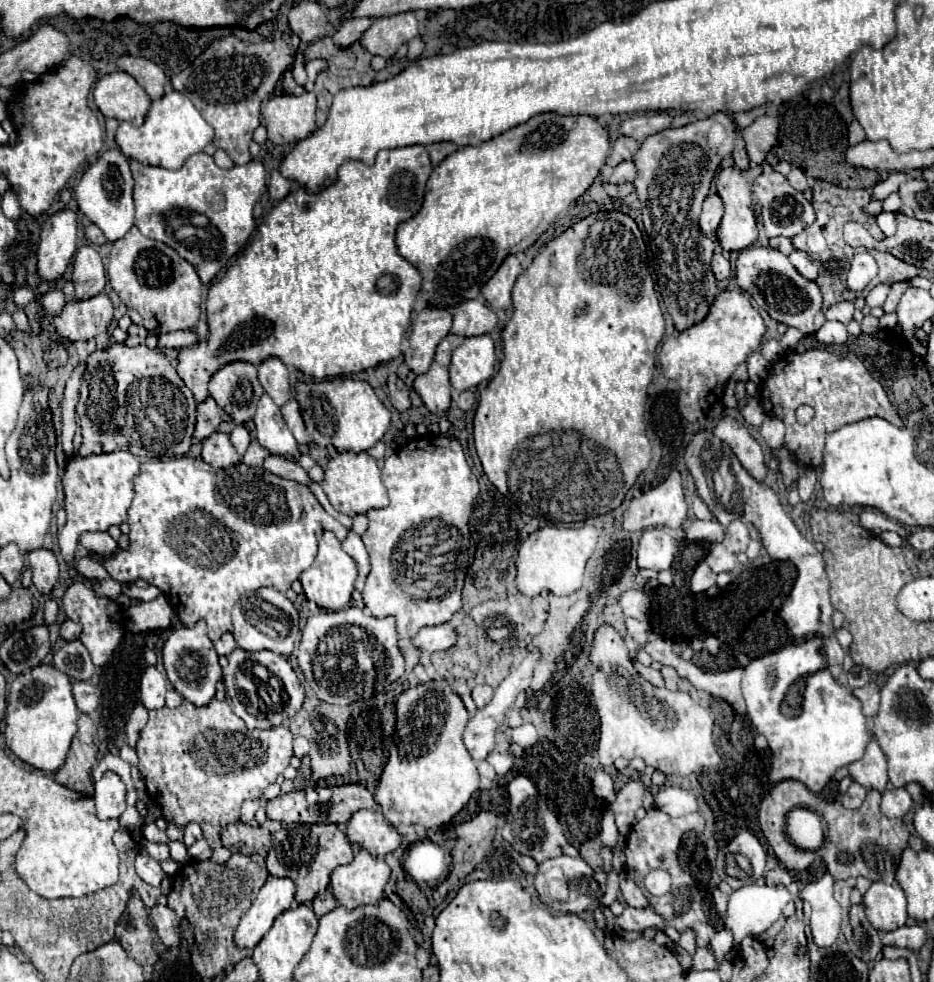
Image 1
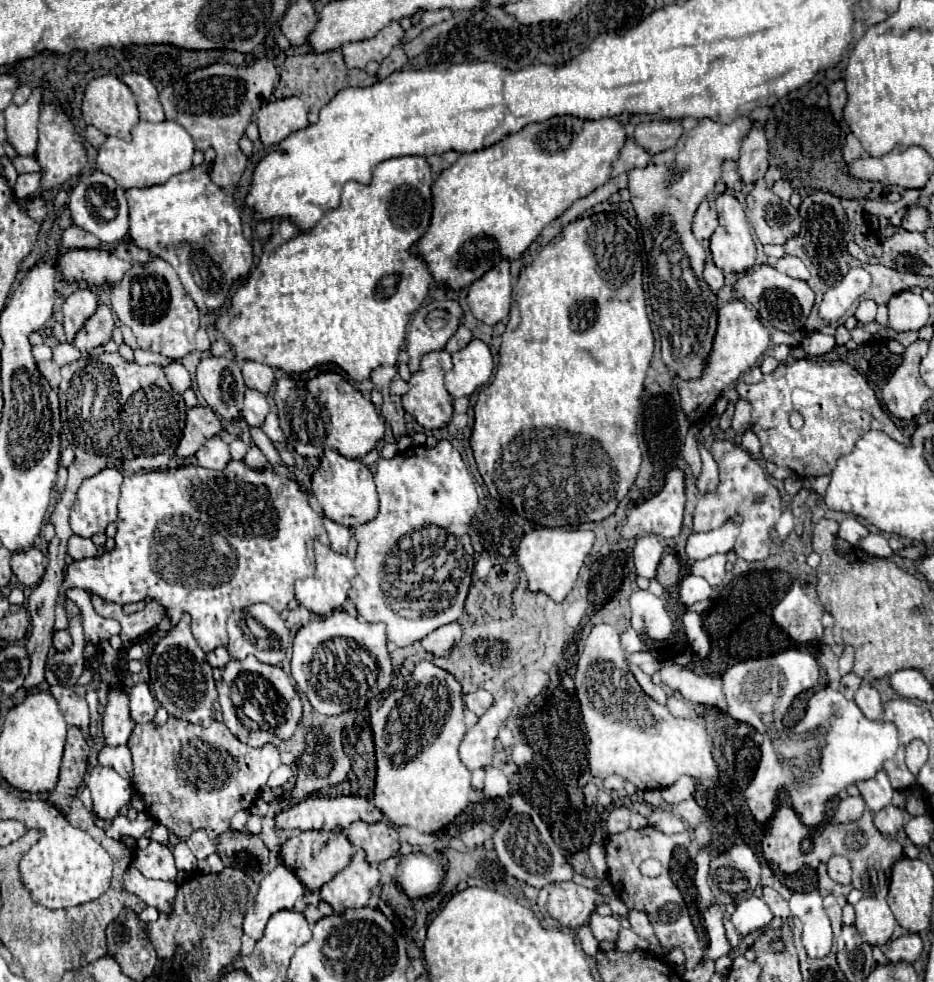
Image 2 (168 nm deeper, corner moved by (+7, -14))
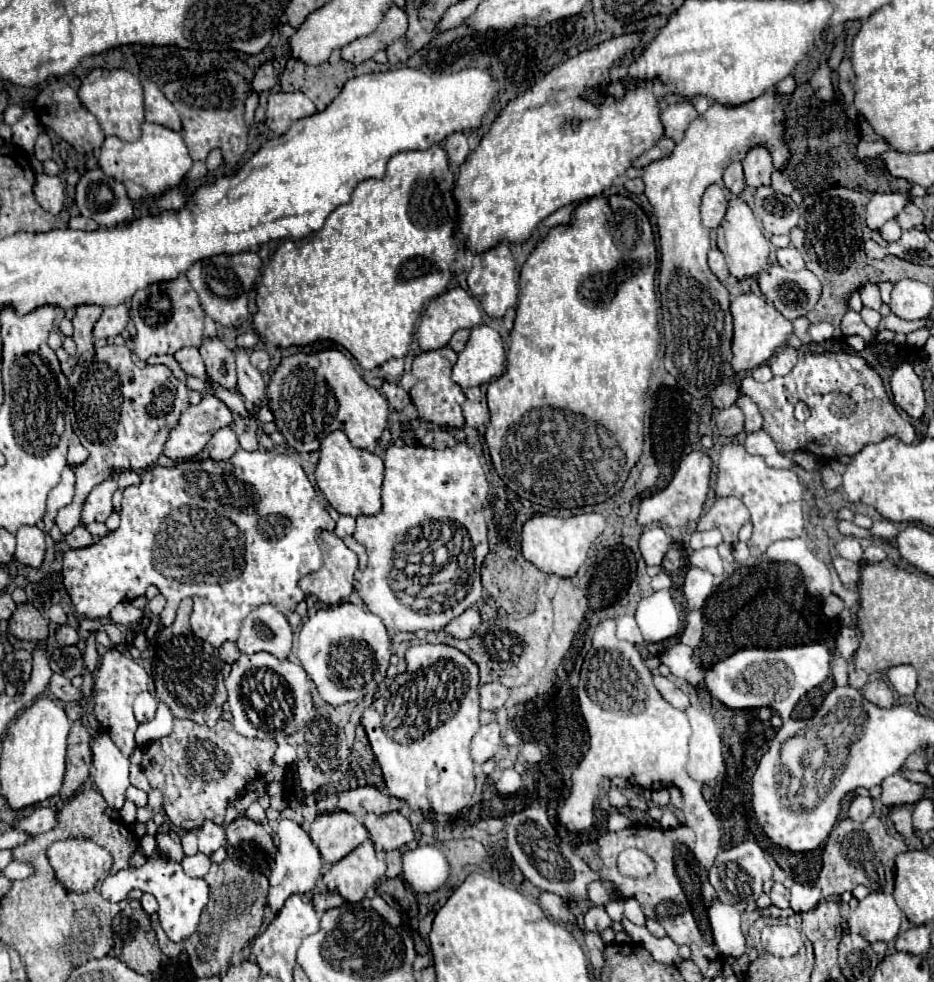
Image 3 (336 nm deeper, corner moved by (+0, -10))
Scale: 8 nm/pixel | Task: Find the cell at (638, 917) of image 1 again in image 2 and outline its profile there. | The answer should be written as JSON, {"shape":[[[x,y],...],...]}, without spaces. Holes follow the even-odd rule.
{"shape":[[[594,913],[594,915],[590,917],[592,935],[594,935],[598,941],[616,941],[620,927],[622,927],[622,923],[620,923],[620,919],[614,917],[614,915],[602,917],[602,915]]]}

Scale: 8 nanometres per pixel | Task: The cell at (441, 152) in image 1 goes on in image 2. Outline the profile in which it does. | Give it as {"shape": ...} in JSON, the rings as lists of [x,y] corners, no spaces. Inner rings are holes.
{"shape":[[[446,151],[446,153],[440,153],[440,155],[430,155],[430,157],[428,157],[428,163],[430,163],[434,175],[442,173],[442,171],[448,169],[452,163],[456,163],[458,155],[460,155],[458,151]]]}

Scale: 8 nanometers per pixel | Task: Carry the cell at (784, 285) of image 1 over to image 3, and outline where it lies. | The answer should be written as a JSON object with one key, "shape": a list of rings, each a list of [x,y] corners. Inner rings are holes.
{"shape":[[[777,263],[761,271],[757,283],[761,293],[789,321],[805,317],[817,305],[821,295],[821,283],[811,271],[803,269],[793,273]]]}

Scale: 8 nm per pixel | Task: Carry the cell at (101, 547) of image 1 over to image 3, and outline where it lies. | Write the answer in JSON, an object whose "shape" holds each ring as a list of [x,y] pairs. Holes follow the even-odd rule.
{"shape":[[[79,525],[73,529],[73,533],[69,533],[65,537],[65,543],[71,547],[71,549],[83,549],[83,547],[89,547],[95,543],[95,539],[91,537],[91,533],[85,529],[85,525]]]}

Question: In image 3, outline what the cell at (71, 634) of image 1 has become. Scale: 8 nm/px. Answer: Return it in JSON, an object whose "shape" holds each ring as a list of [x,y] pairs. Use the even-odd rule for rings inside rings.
{"shape":[[[63,625],[63,627],[59,627],[57,633],[55,633],[55,637],[57,637],[57,641],[59,641],[61,645],[75,645],[75,643],[79,641],[77,629],[71,627],[71,625]]]}

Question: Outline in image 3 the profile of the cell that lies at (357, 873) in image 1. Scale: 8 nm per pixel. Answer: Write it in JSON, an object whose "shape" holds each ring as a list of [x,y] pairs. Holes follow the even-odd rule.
{"shape":[[[371,839],[359,845],[351,855],[331,865],[323,875],[323,883],[329,891],[339,893],[345,901],[357,903],[365,897],[367,889],[385,875],[385,863],[377,859]]]}

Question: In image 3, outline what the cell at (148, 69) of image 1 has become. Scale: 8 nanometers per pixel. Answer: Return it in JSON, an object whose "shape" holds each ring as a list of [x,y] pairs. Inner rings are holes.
{"shape":[[[145,79],[143,91],[145,91],[145,119],[151,123],[165,125],[169,129],[181,131],[181,121],[177,111],[171,105],[171,101],[163,95],[163,91],[157,87],[157,83],[151,79]]]}

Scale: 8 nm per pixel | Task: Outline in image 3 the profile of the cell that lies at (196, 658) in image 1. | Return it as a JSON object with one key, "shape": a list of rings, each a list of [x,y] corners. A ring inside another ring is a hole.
{"shape":[[[183,599],[177,609],[177,619],[171,627],[159,631],[157,651],[153,659],[153,679],[155,679],[155,695],[163,701],[175,717],[191,719],[195,723],[205,723],[213,727],[221,717],[221,705],[227,701],[227,689],[223,685],[223,661],[215,647],[195,637],[189,625],[191,617],[191,599]]]}

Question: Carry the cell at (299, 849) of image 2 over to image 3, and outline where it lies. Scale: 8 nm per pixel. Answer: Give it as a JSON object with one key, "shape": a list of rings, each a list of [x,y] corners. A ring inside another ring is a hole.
{"shape":[[[321,813],[309,827],[309,837],[325,863],[337,863],[369,839],[361,819],[351,813]]]}

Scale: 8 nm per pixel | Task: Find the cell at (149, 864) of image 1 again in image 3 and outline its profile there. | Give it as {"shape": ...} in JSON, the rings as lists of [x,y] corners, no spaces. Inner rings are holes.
{"shape":[[[155,853],[151,857],[147,857],[147,863],[143,867],[129,867],[125,871],[105,877],[103,887],[101,887],[101,895],[111,903],[119,903],[127,897],[127,893],[131,889],[139,889],[143,893],[155,895],[155,899],[159,901],[157,915],[159,915],[161,927],[171,941],[183,941],[191,933],[195,933],[195,929],[199,925],[199,915],[209,899],[209,887],[203,879],[193,879],[187,875],[183,877],[183,869],[179,863],[171,863]]]}

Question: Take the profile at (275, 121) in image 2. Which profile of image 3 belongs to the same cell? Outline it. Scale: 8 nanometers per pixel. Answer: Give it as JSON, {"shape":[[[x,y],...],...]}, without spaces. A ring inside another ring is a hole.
{"shape":[[[271,93],[267,101],[267,121],[265,125],[277,133],[283,135],[291,123],[303,117],[315,115],[313,101],[303,93]]]}

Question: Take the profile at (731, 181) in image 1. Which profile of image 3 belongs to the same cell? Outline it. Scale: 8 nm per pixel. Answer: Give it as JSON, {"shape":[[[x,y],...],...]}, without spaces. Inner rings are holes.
{"shape":[[[733,197],[729,201],[725,219],[717,231],[723,231],[723,255],[725,255],[731,275],[735,275],[737,279],[745,279],[745,277],[753,277],[759,271],[769,267],[767,259],[770,254],[770,240],[763,235],[761,227],[757,227],[757,219],[755,219],[753,211],[741,197]]]}

